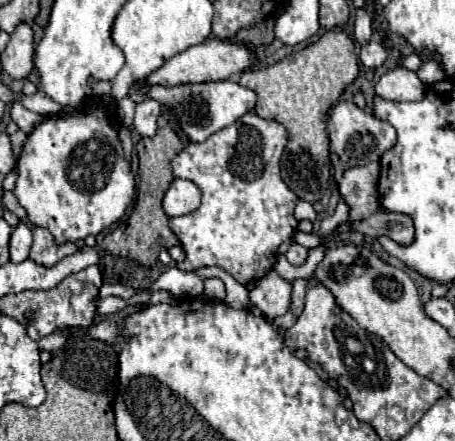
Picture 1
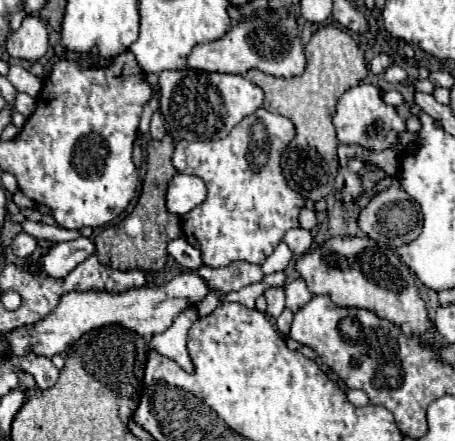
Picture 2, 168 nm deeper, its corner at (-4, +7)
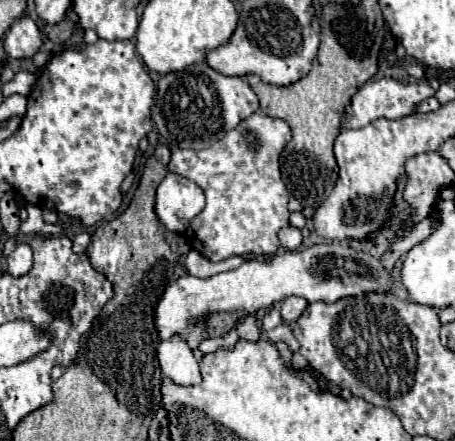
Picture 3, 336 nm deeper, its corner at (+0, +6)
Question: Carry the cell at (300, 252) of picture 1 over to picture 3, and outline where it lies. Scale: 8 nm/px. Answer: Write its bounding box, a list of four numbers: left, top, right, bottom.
[278,227,302,251]

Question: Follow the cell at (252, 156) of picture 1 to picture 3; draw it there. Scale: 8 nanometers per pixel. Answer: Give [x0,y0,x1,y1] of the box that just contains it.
[168,111,292,261]

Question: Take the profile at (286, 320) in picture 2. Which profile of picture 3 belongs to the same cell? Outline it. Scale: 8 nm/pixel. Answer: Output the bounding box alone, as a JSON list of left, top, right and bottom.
[266,323,300,351]

